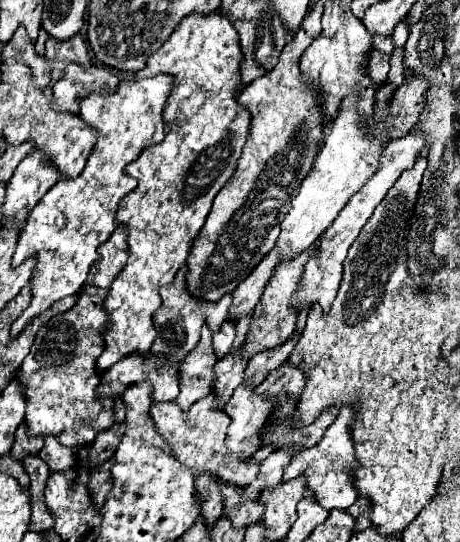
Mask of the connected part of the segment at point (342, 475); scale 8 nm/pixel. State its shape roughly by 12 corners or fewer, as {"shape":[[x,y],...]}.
{"shape":[[344,407],[320,443],[298,451],[282,479],[306,473],[326,509],[356,499],[352,419]]}

